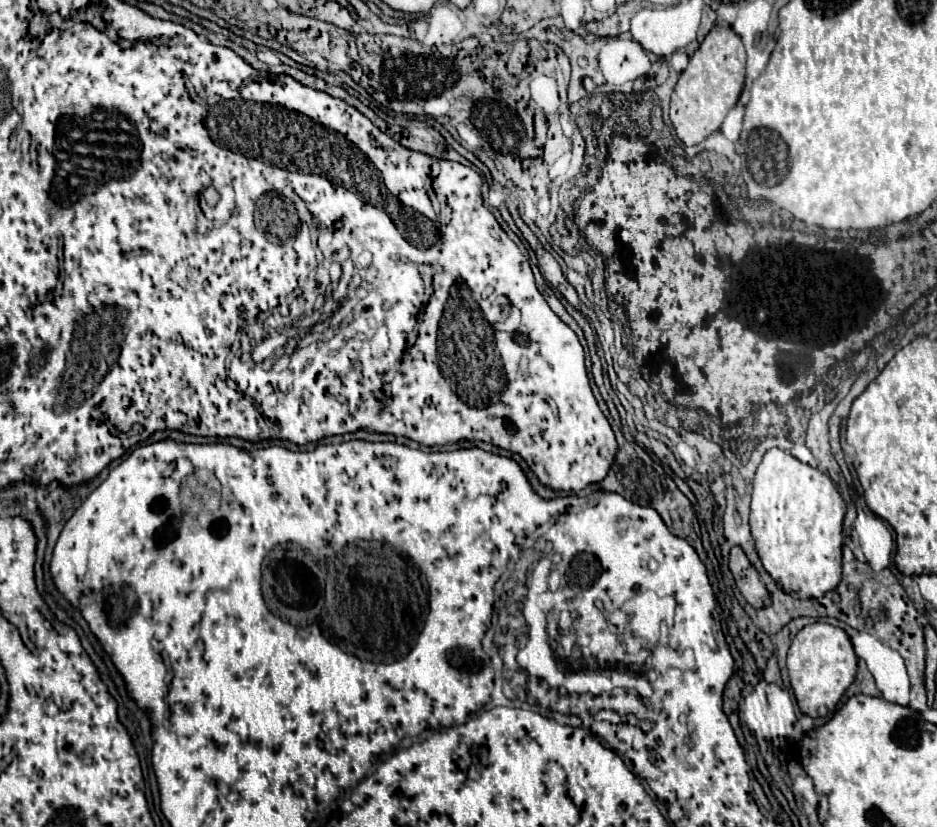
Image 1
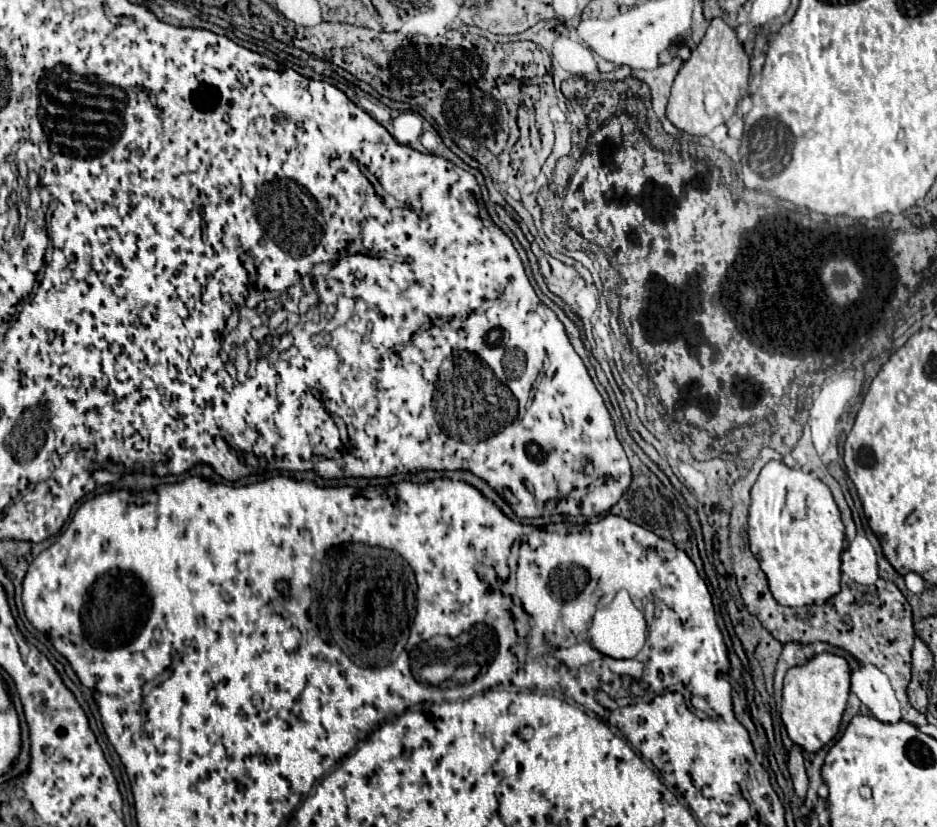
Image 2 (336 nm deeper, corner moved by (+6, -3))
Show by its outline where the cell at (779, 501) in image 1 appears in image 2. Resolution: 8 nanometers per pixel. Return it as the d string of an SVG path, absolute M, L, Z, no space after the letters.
M768 461L752 487L748 537L750 551L766 573L770 591L780 605L824 603L840 591L844 523L828 485L818 477L790 469L782 461Z

